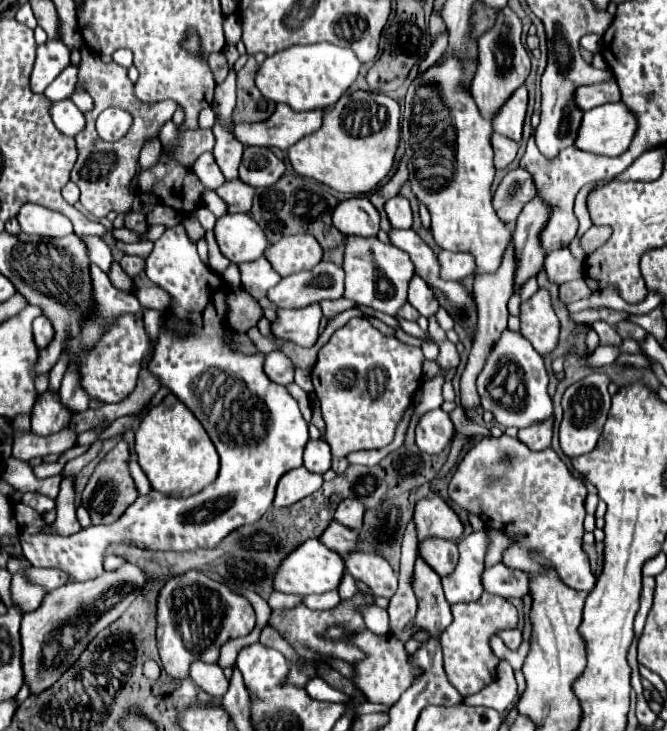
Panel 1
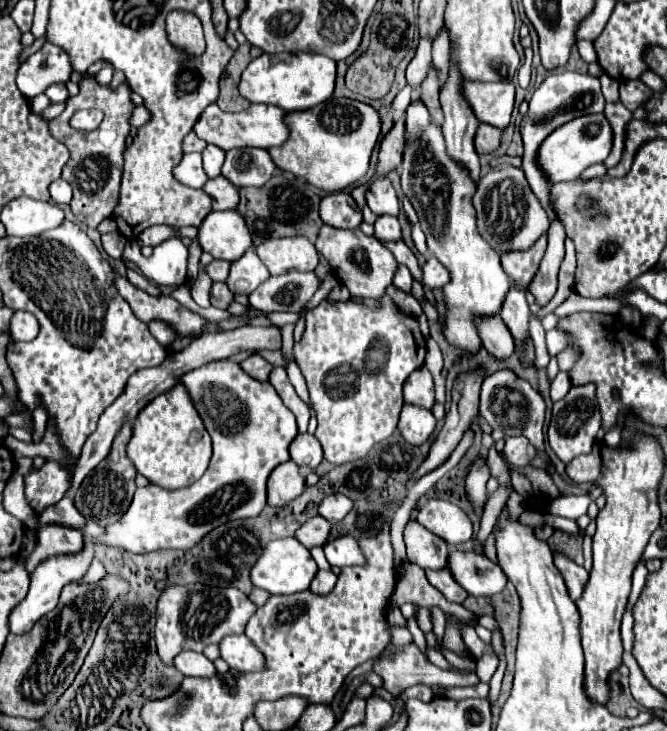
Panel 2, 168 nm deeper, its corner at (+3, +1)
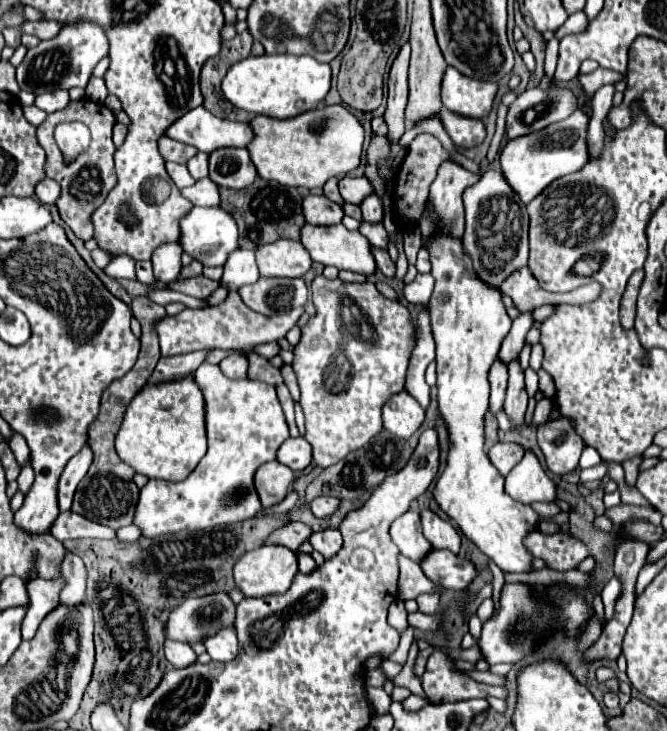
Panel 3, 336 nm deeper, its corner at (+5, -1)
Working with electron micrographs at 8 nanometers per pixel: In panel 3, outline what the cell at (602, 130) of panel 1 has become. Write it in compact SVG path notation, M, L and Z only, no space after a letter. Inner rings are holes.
M576 110L572 118L556 122L536 134L510 140L506 144L500 156L502 172L504 172L504 178L508 178L508 184L520 194L520 198L524 198L526 204L534 200L556 178L582 170L588 164L588 158L590 158L588 144L586 144L588 124L590 124L588 114L584 110Z

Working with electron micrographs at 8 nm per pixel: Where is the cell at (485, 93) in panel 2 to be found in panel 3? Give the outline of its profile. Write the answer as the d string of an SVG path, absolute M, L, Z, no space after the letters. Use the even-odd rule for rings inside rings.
M448 68L442 80L442 102L448 110L466 118L484 118L492 112L498 84L480 82Z

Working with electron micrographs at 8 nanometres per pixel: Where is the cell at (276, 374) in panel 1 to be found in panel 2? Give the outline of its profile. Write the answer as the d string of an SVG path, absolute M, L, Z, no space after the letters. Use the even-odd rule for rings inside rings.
M250 356L246 360L240 362L240 368L244 368L244 372L256 380L268 380L268 374L272 370L272 364L268 364L262 356Z

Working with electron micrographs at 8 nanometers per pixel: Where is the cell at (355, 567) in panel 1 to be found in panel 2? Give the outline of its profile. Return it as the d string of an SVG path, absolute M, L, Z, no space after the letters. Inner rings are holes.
M338 536L334 540L328 540L322 546L326 560L332 566L356 566L356 564L364 564L364 556L358 548L358 542L352 536Z

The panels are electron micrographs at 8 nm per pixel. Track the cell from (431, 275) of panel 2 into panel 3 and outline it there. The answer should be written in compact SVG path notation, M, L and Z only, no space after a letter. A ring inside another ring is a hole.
M416 274L412 284L404 286L404 298L410 304L428 304L434 290L432 274Z

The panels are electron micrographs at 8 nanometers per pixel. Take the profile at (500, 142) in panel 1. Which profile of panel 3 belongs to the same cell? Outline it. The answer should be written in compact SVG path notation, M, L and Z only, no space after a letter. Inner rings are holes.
M440 110L442 124L456 146L460 148L476 148L486 138L486 126L476 118L460 118L460 114L452 114L450 110Z

